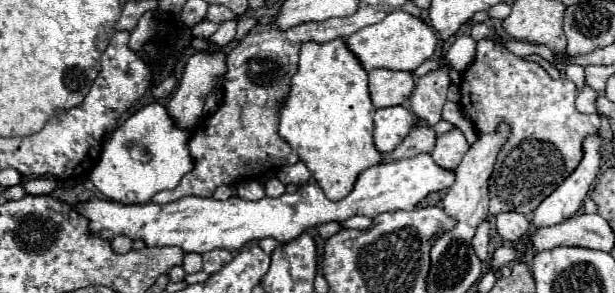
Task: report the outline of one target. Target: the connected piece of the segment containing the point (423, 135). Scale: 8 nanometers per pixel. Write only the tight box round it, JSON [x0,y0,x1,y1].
[383,121,435,163]

